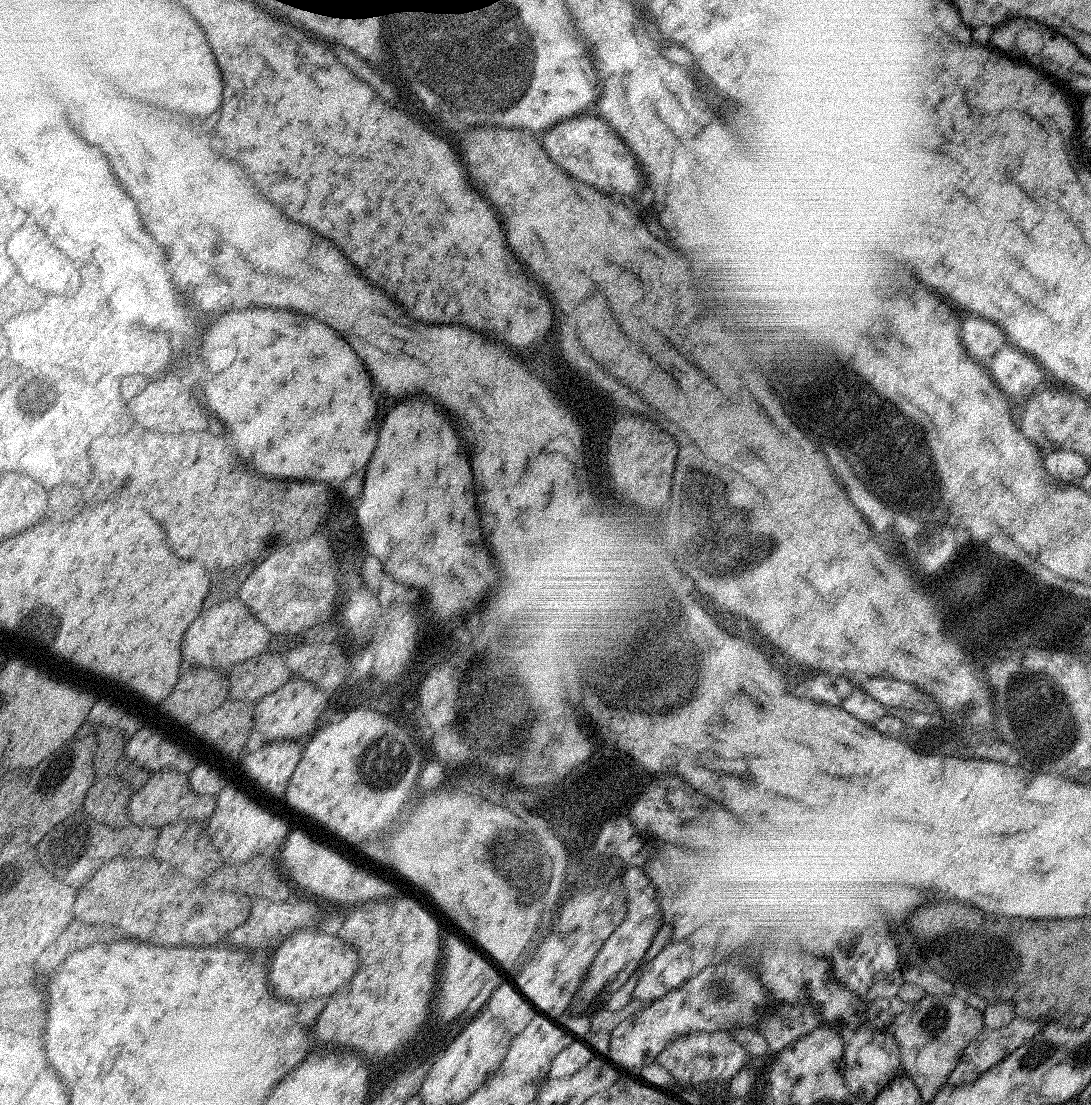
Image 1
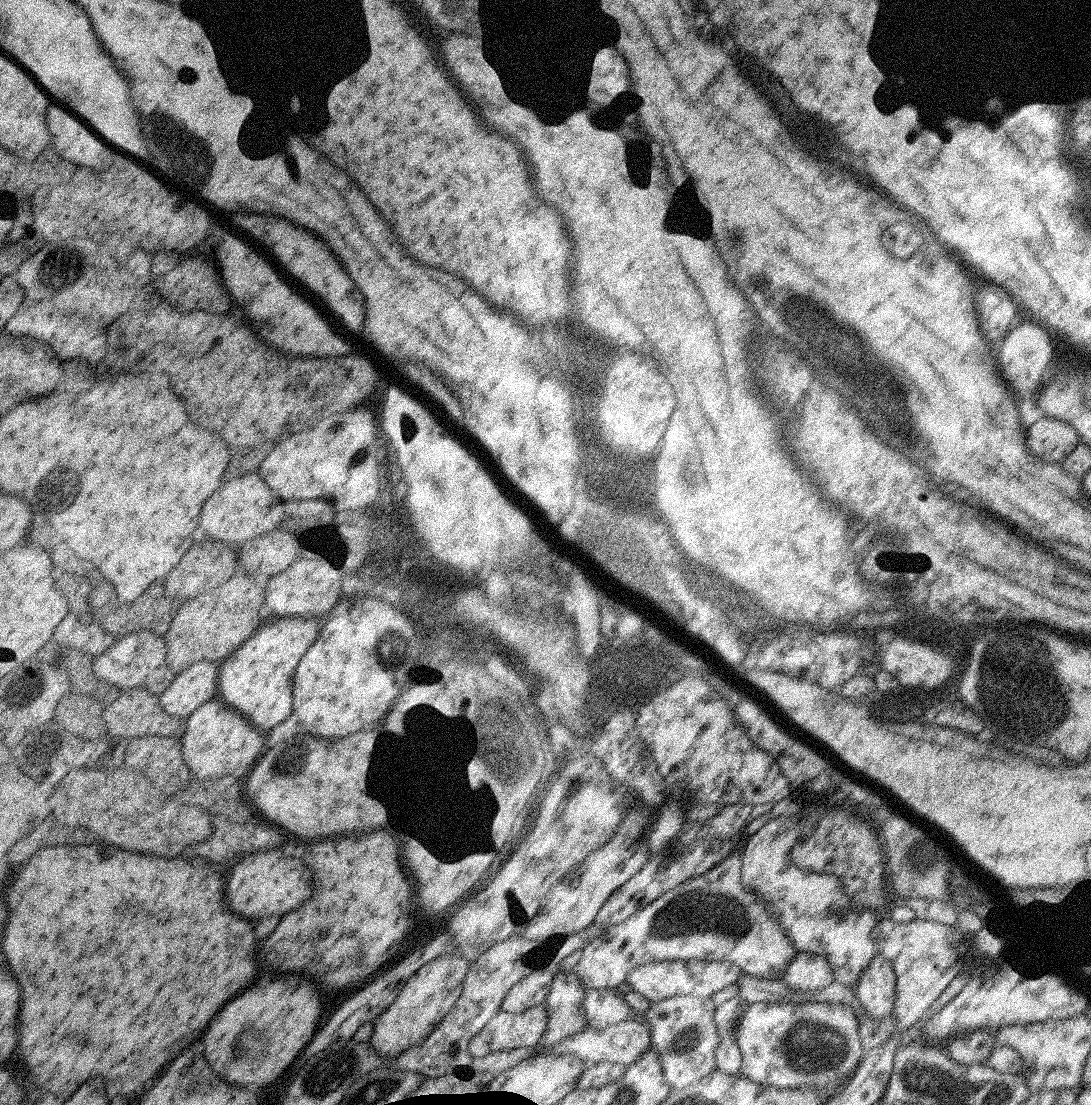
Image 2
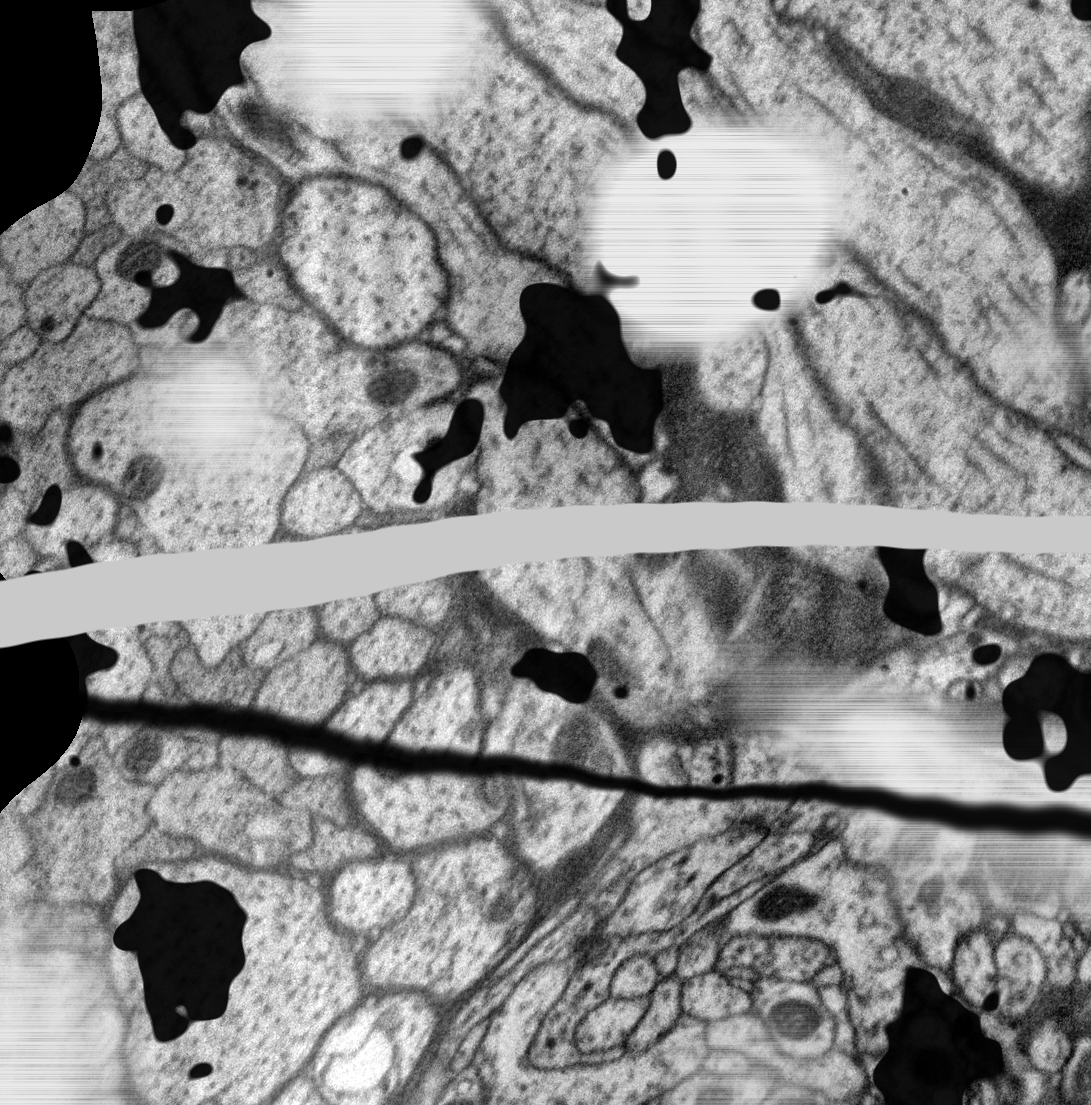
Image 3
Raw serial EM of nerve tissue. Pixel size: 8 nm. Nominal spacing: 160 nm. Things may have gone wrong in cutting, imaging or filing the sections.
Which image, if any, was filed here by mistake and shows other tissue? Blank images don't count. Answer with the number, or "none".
none

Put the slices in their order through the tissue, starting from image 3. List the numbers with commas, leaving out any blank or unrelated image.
3, 2, 1

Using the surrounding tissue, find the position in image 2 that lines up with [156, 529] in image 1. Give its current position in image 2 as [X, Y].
[170, 406]

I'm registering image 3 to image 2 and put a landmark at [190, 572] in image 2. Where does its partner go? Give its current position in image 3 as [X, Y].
[272, 636]

